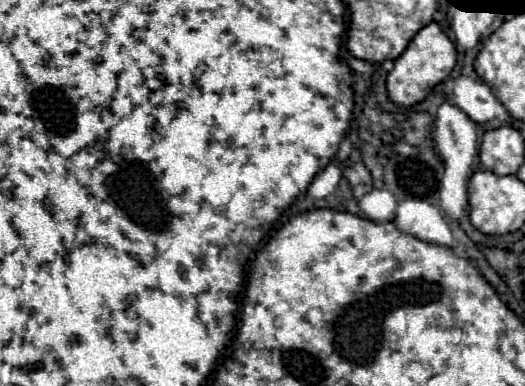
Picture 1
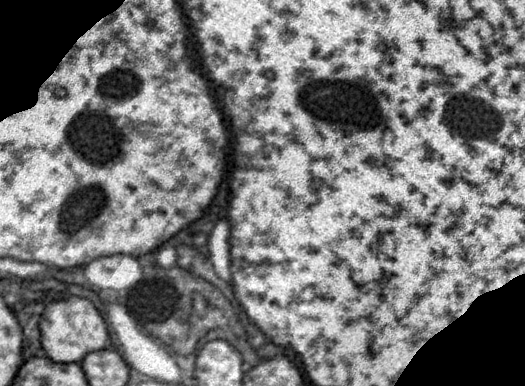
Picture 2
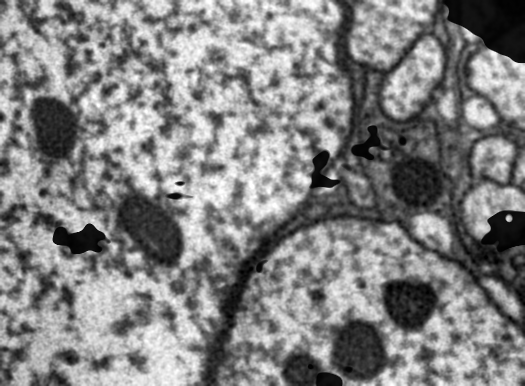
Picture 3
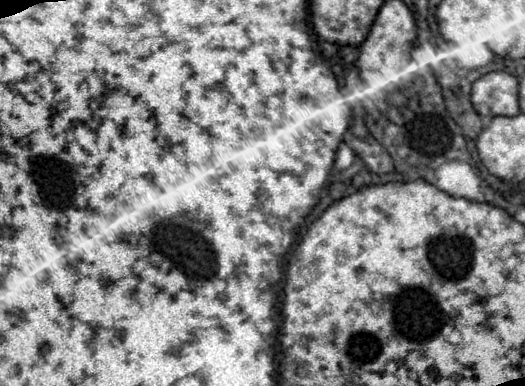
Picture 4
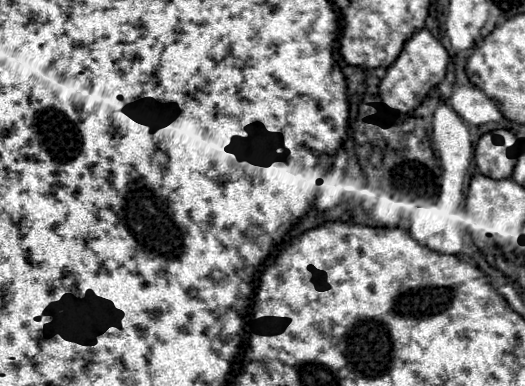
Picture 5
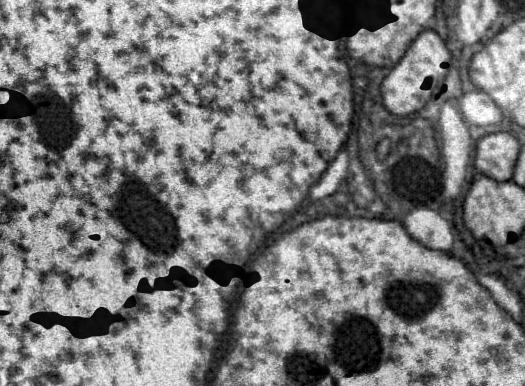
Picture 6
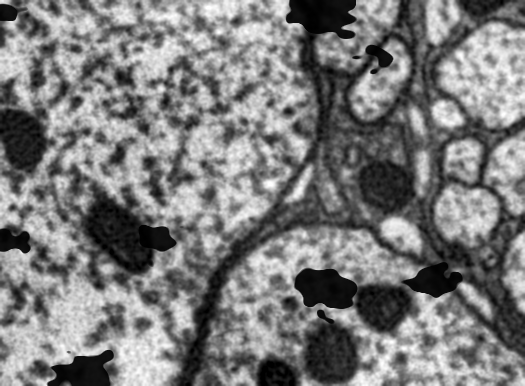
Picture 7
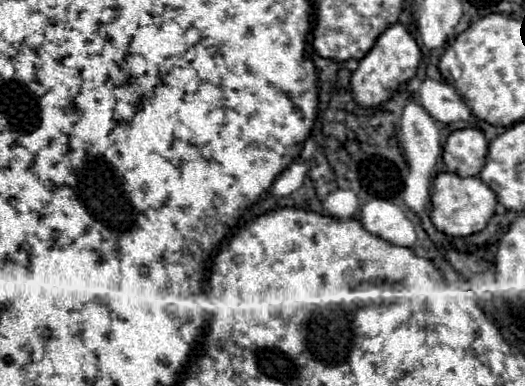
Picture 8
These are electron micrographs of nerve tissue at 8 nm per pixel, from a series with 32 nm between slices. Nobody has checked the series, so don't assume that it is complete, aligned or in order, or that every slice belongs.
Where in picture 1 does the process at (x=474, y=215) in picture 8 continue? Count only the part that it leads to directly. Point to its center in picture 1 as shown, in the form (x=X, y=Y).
(x=499, y=205)

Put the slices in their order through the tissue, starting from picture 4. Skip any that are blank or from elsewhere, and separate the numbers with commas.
4, 3, 7, 6, 2, 5, 8, 1

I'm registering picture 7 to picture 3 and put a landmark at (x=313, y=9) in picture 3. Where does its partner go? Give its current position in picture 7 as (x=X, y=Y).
(x=278, y=17)

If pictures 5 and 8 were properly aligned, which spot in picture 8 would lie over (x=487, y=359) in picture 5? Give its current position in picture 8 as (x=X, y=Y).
(x=446, y=354)

